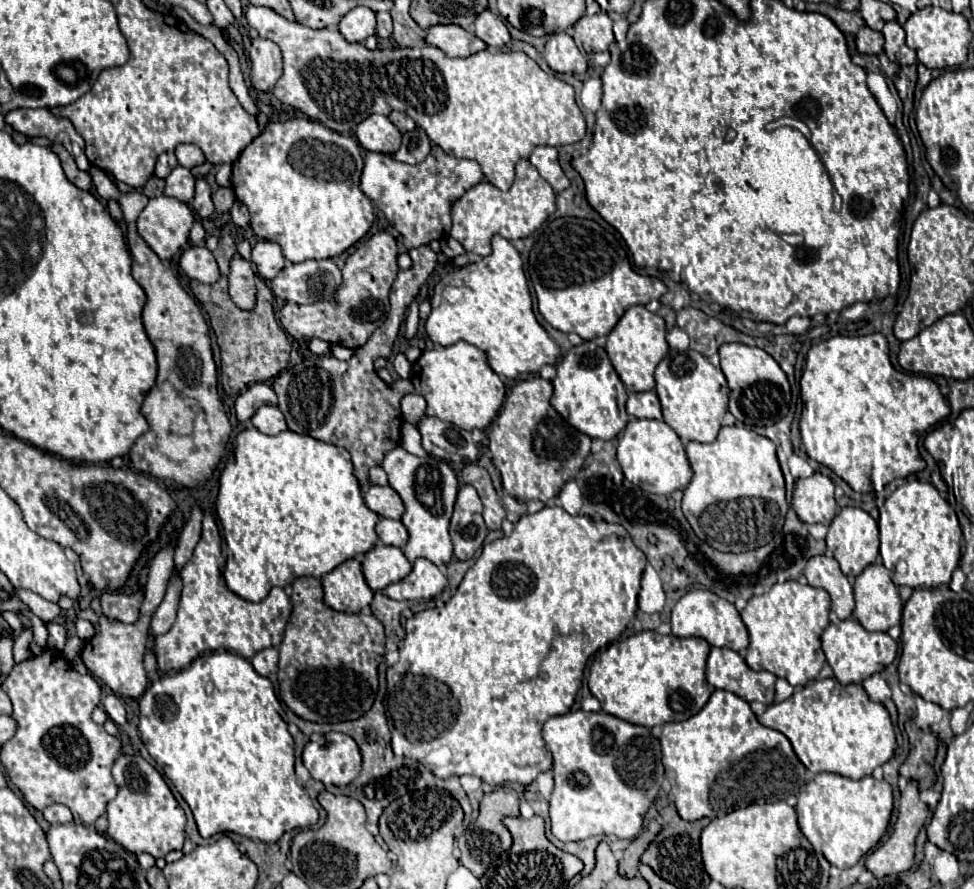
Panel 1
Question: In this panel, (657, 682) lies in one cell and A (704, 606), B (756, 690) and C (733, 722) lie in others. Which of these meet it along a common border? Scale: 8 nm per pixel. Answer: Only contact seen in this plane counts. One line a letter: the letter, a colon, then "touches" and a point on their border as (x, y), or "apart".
A: touches (693, 636)
B: touches (705, 669)
C: touches (690, 716)

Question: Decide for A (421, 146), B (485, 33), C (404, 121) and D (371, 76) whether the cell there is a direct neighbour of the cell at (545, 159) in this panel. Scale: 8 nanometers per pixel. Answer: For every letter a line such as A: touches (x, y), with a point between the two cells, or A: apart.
A: apart
B: apart
C: apart
D: touches (543, 145)

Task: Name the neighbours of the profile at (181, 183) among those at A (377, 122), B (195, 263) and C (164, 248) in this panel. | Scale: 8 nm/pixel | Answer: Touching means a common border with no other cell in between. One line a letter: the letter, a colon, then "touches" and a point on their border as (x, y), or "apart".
A: apart
B: apart
C: touches (177, 198)

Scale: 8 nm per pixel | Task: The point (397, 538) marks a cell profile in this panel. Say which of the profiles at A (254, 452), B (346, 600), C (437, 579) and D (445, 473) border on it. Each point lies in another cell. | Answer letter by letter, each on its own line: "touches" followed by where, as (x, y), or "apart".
A: touches (375, 530)
B: apart
C: apart
D: touches (407, 532)

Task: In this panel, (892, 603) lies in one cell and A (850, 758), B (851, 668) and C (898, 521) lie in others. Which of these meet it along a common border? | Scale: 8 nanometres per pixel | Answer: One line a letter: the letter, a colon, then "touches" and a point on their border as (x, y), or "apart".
A: apart
B: touches (865, 628)
C: touches (888, 571)

